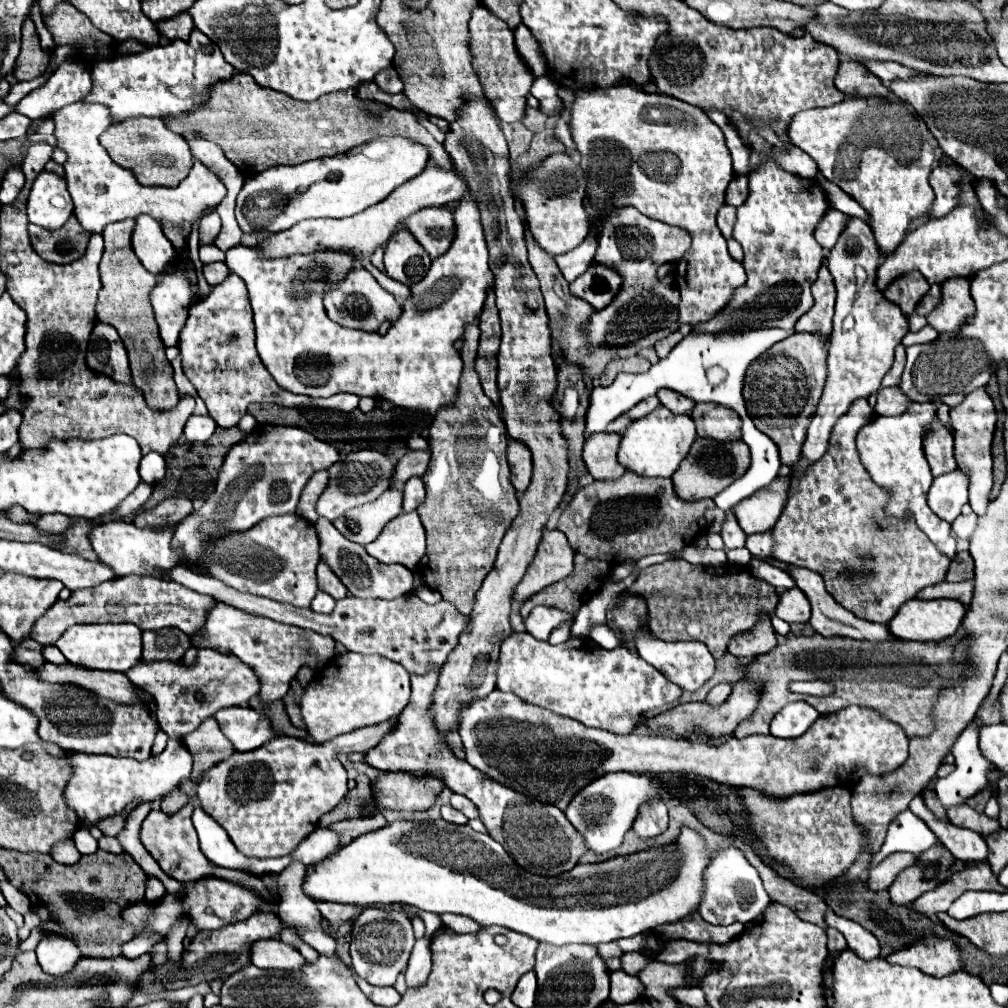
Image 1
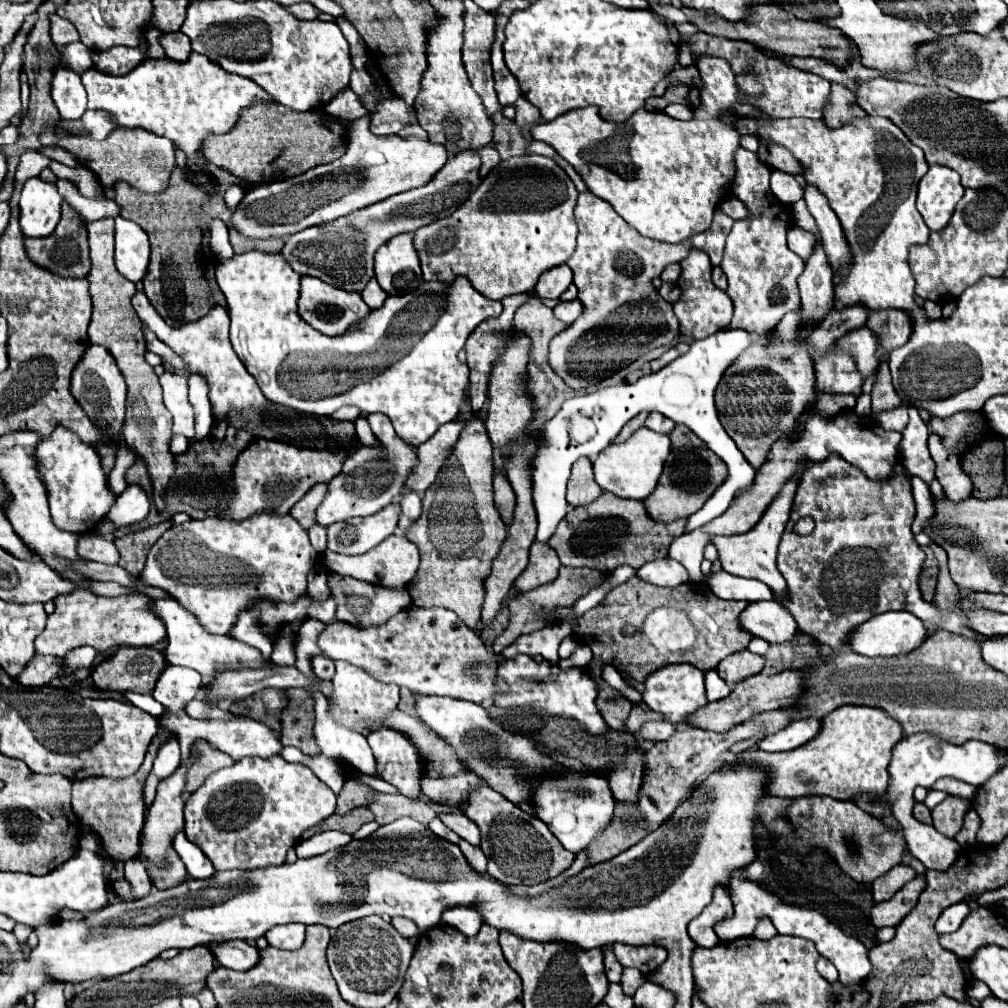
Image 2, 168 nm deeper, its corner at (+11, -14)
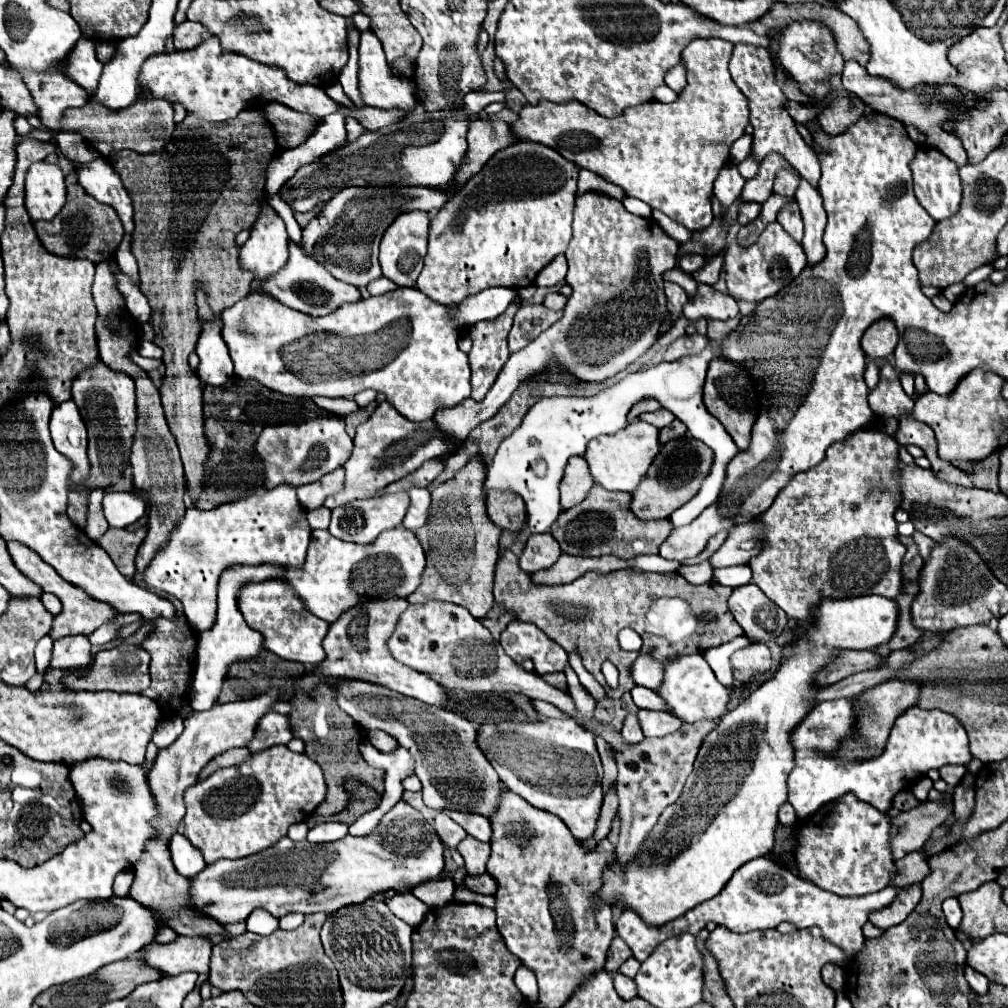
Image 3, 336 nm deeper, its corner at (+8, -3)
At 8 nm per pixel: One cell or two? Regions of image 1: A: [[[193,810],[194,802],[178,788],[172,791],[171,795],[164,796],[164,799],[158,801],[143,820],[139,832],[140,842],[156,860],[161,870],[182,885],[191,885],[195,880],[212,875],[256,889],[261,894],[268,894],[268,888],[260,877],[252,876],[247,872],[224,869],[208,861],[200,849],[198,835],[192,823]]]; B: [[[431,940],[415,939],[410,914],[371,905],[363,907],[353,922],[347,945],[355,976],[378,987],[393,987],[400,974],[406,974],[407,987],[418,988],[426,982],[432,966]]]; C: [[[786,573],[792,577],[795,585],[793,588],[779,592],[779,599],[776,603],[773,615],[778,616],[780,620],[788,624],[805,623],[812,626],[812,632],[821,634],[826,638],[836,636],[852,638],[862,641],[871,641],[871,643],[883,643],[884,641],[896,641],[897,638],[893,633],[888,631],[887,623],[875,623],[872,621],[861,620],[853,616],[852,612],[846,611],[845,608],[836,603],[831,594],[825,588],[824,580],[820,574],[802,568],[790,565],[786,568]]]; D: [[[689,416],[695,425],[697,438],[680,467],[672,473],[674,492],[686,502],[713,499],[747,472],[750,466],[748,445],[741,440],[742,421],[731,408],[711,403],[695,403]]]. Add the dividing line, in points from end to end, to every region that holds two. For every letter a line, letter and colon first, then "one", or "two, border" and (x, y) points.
A: two, border (191, 801), (171, 814), (166, 813), (156, 805)
B: two, border (415, 939), (404, 971), (405, 973)
C: two, border (794, 585), (805, 595), (810, 605), (808, 624)
D: two, border (697, 437), (712, 437), (720, 441), (740, 439)

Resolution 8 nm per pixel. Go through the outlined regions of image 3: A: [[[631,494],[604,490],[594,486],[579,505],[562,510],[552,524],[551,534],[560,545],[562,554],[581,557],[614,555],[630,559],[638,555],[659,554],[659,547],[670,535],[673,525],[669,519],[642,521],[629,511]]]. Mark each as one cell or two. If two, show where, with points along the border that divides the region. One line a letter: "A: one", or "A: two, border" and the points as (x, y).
A: one

